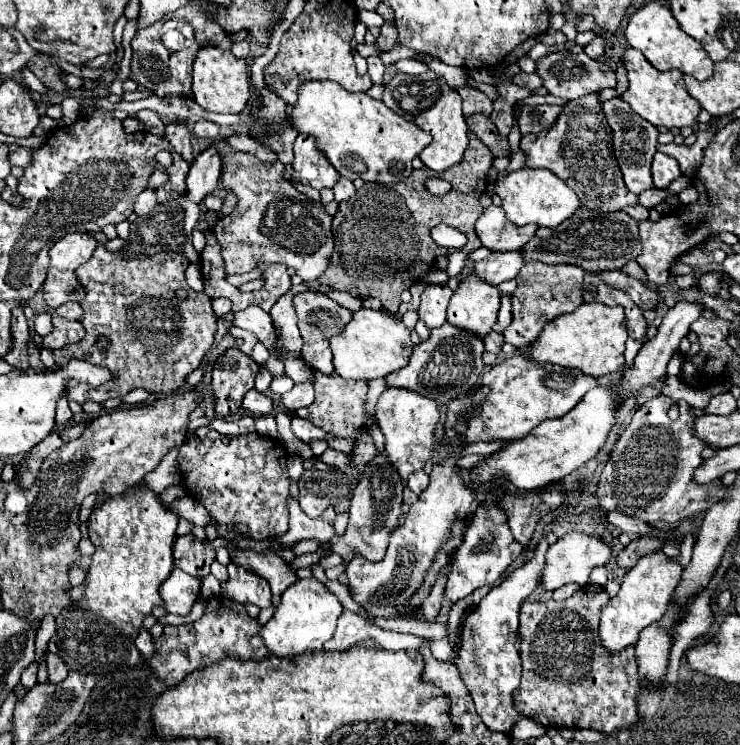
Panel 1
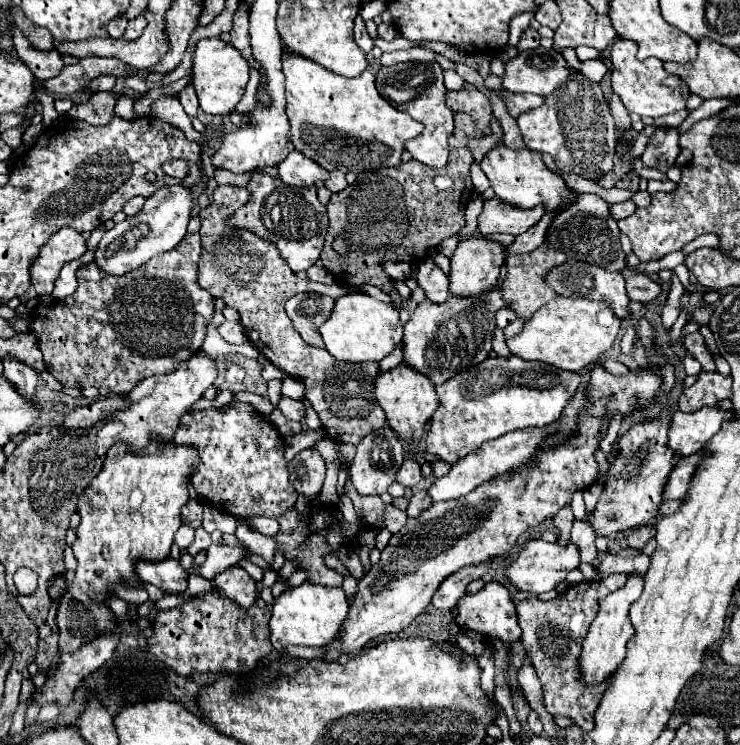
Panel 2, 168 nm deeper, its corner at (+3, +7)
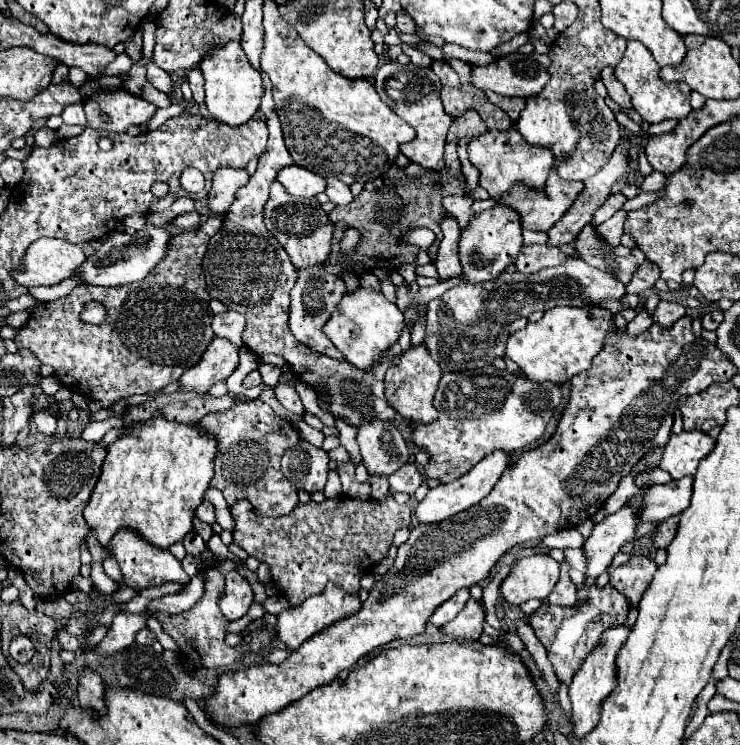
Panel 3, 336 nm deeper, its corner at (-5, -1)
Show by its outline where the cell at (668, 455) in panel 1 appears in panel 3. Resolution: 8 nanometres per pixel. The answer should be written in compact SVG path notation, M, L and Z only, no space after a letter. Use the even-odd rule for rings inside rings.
M642 485L640 493L630 497L622 509L606 515L602 523L596 523L592 535L584 543L584 555L588 559L586 577L598 577L612 563L612 557L628 541L636 539L636 527L640 525L640 509L644 495L652 485Z

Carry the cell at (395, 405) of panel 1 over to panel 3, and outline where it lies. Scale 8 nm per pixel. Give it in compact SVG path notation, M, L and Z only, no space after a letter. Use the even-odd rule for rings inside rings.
M424 345L410 347L398 357L394 357L394 365L386 371L386 399L394 407L398 415L412 423L432 423L438 417L434 407L434 393L442 379L442 371L438 363L428 355Z

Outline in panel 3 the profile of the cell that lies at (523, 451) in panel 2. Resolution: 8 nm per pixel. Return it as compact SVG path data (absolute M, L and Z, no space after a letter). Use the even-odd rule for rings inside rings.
M494 451L492 455L488 455L480 463L476 463L468 471L468 475L462 475L460 479L456 479L452 483L444 483L444 485L430 489L428 495L424 497L424 501L420 501L420 505L416 509L418 521L420 523L440 523L440 521L444 521L444 519L448 519L460 511L470 509L472 505L480 503L492 491L492 487L496 485L496 481L504 473L504 469L510 465L510 461L512 461L512 455L508 455L506 451Z

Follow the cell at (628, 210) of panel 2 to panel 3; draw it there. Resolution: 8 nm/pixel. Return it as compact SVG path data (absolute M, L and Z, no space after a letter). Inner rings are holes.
M616 211L616 215L612 217L612 219L608 219L608 221L604 221L602 225L598 225L596 229L600 229L600 235L604 235L604 239L610 243L610 245L614 245L614 247L618 247L620 245L620 239L622 239L622 235L624 235L624 223L626 223L626 211Z

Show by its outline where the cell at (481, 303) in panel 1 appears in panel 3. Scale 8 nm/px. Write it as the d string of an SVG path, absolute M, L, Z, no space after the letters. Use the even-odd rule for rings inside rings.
M492 207L484 213L478 213L468 229L462 231L460 239L460 263L462 263L462 277L468 283L486 283L496 279L508 265L512 265L522 249L522 227L520 219L516 219L514 211L508 211L506 207Z

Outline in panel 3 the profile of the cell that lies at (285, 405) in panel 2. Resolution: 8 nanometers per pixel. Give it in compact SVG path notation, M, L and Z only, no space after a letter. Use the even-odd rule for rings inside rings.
M278 383L278 385L276 385L276 389L274 389L274 393L276 393L276 399L278 399L278 401L288 409L288 411L296 413L298 417L304 417L306 409L304 409L304 405L302 405L302 401L300 401L298 393L294 391L294 387Z

